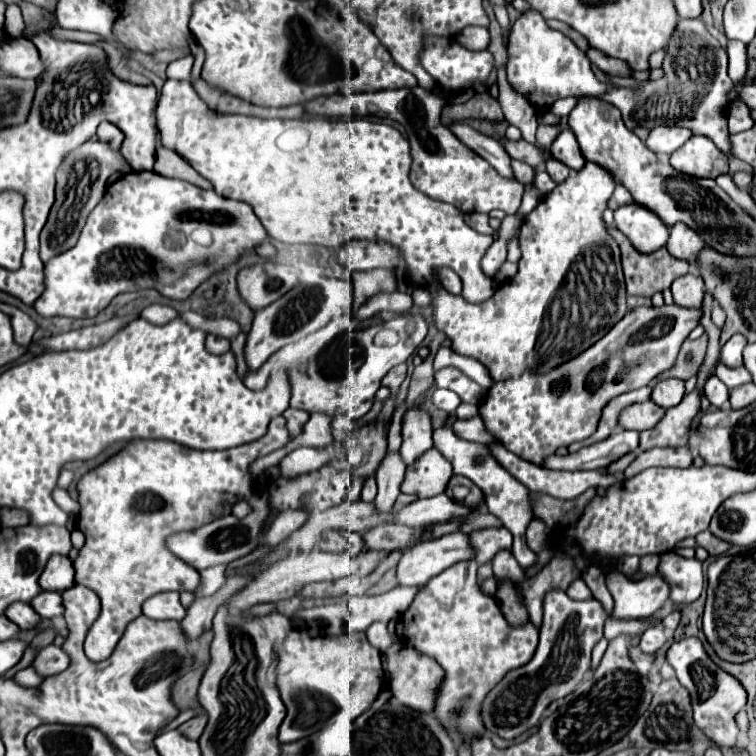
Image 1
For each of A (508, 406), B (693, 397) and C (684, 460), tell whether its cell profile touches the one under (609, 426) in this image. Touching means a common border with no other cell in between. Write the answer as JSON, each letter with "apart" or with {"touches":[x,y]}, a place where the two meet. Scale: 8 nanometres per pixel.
{"A":{"touches":[602,412]},"B":"apart","C":"apart"}

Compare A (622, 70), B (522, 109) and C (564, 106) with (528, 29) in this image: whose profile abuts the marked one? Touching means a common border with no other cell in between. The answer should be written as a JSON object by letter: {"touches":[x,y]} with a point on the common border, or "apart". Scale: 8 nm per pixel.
{"A":{"touches":[589,59]},"B":{"touches":[520,92]},"C":{"touches":[562,97]}}

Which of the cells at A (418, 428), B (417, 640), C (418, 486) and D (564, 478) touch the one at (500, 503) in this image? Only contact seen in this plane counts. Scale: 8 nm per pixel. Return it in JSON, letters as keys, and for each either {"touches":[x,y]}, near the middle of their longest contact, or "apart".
{"A":{"touches":[432,438]},"B":{"touches":[510,532]},"C":{"touches":[445,458]},"D":{"touches":[506,469]}}

